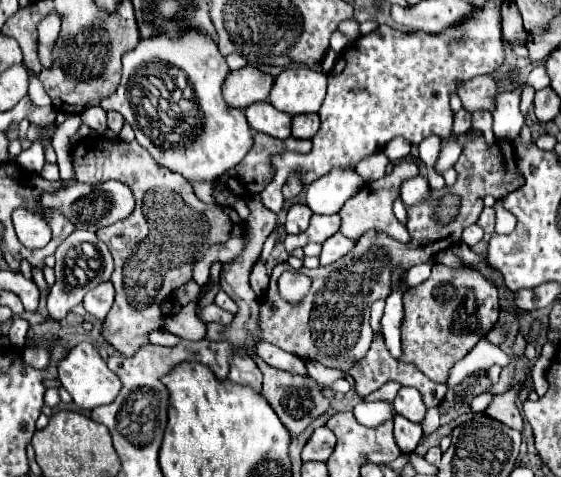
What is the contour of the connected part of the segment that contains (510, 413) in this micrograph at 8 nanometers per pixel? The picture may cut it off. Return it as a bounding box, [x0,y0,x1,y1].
[485,384,525,432]

